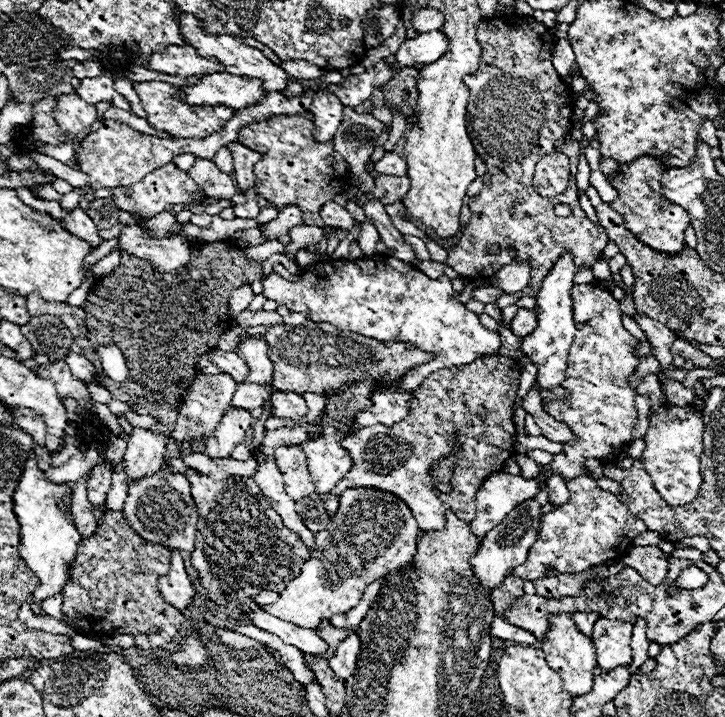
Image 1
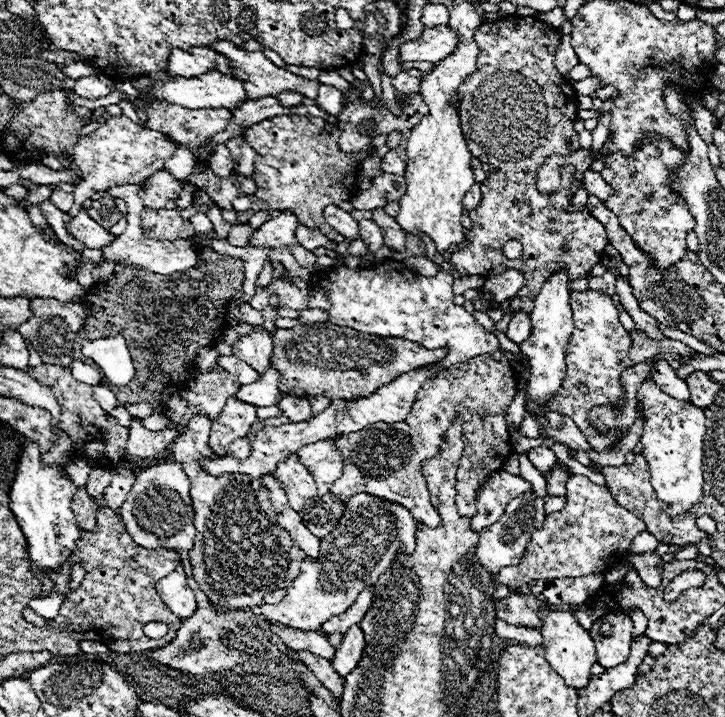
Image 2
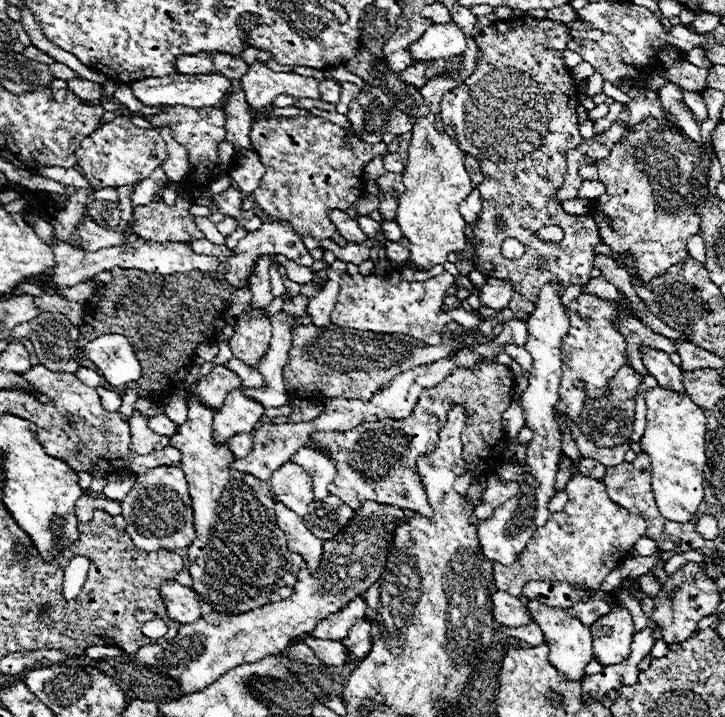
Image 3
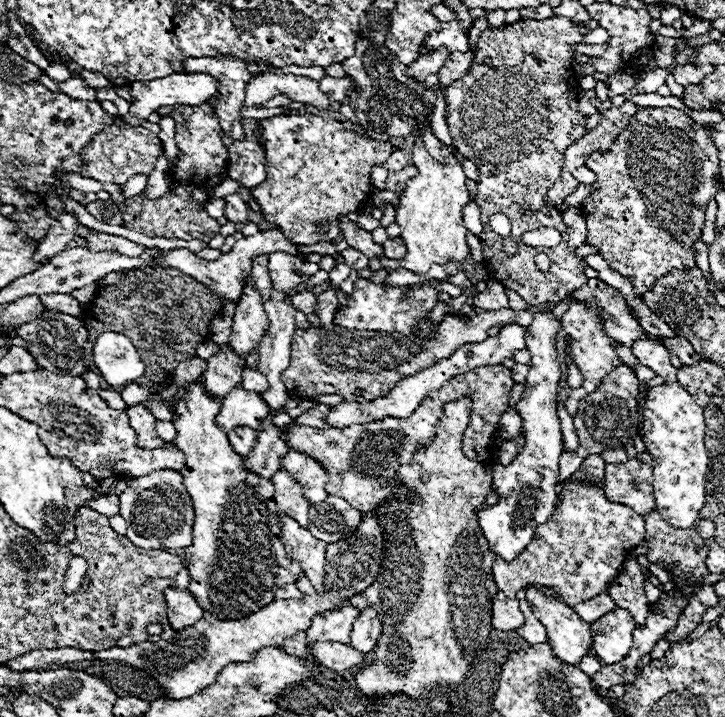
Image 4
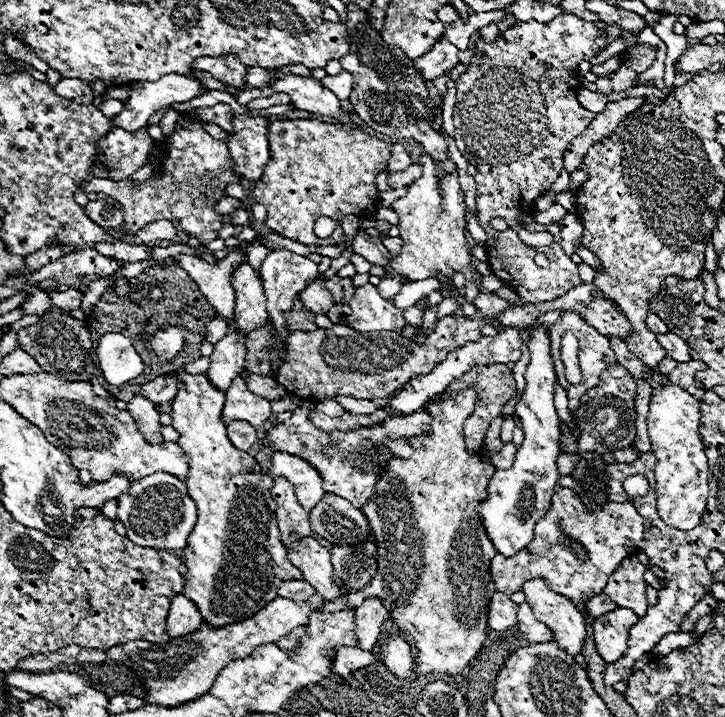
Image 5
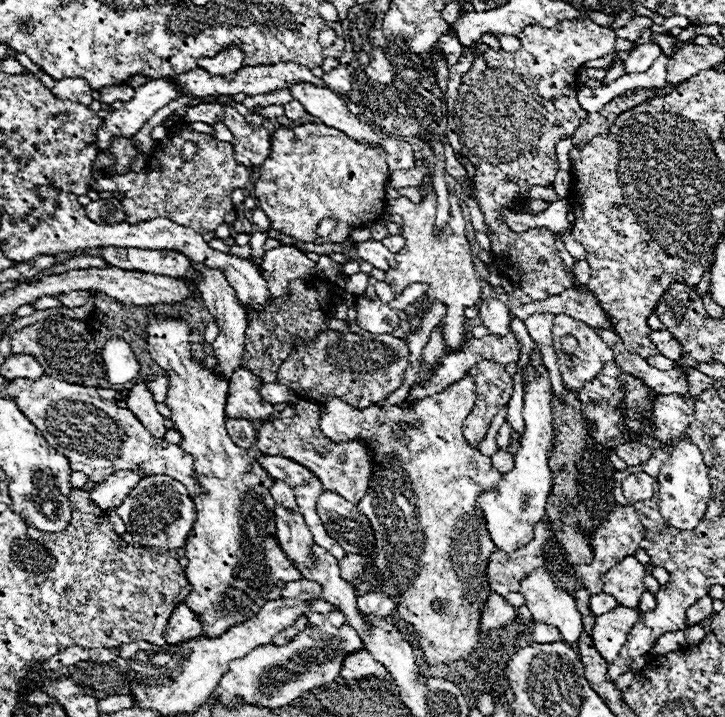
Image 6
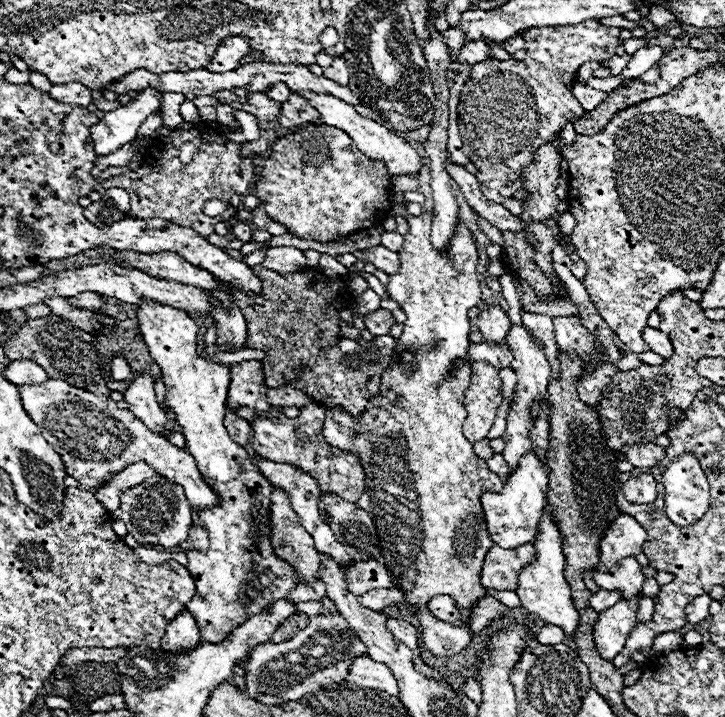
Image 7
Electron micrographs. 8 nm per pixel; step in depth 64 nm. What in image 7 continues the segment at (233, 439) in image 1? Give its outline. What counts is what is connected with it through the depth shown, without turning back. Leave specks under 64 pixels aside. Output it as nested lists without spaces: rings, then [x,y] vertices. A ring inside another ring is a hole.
[[[244,360],[230,368],[230,388],[228,388],[230,410],[238,406],[248,406],[256,414],[270,412],[272,406],[264,400],[266,390],[268,386],[264,384],[264,370],[260,362]]]

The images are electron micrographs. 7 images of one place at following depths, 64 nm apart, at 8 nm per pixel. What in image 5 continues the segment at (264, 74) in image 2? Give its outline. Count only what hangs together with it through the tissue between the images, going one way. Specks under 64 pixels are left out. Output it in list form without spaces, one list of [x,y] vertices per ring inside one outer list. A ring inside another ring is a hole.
[[[296,74],[276,78],[266,88],[244,90],[238,96],[238,104],[246,106],[254,98],[266,98],[266,96],[272,96],[278,92],[288,94],[292,104],[300,110],[306,110],[306,112],[312,112],[318,116],[326,116],[332,120],[338,120],[344,116],[344,112],[340,110],[340,100],[336,100],[336,96],[332,92],[328,92],[318,80],[308,78],[308,76],[296,76]]]

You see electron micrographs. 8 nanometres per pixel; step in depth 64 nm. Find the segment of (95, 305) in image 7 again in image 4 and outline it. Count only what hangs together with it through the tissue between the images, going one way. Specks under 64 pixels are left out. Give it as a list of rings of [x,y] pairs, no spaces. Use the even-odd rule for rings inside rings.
[[[44,294],[44,296],[40,296],[40,302],[46,310],[64,312],[74,318],[80,318],[80,312],[82,312],[82,304],[76,298],[72,298],[70,294]]]

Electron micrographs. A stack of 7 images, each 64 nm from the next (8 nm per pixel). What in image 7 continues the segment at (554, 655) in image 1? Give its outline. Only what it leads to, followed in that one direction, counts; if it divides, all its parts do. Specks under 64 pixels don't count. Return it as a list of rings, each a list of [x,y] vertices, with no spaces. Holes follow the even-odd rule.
[[[544,510],[544,516],[538,524],[538,534],[534,538],[534,544],[536,544],[536,564],[524,568],[520,572],[520,578],[518,578],[518,588],[516,588],[516,594],[520,596],[522,600],[522,606],[536,614],[540,620],[548,622],[548,624],[556,624],[564,630],[566,638],[572,638],[572,634],[576,632],[578,628],[578,622],[580,622],[580,614],[578,610],[574,608],[574,602],[572,602],[572,594],[570,594],[570,586],[564,578],[564,566],[566,566],[566,560],[564,560],[564,552],[562,552],[562,540],[560,540],[560,532],[556,528],[556,524],[552,522],[550,514]]]

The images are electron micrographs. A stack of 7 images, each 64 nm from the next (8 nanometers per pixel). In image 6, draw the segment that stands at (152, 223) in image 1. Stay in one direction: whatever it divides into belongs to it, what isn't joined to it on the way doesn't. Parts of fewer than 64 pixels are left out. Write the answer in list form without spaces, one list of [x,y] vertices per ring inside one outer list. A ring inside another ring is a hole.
[[[185,121],[175,123],[169,128],[168,138],[156,144],[156,150],[144,172],[128,172],[128,176],[98,178],[90,188],[98,192],[122,192],[122,208],[128,224],[140,224],[152,218],[168,218],[180,226],[196,230],[204,240],[216,238],[216,228],[224,222],[224,216],[232,208],[232,190],[246,188],[250,182],[250,170],[234,160],[232,144],[222,142],[214,136],[199,133],[190,128]],[[185,142],[197,144],[194,158],[185,162],[181,149]]]

